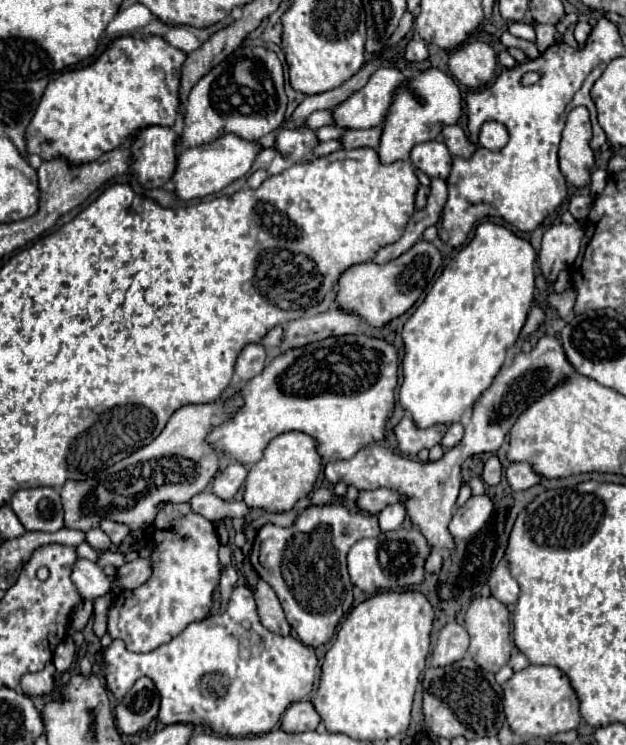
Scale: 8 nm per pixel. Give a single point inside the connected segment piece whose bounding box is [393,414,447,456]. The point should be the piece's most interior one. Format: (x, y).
(410, 440)

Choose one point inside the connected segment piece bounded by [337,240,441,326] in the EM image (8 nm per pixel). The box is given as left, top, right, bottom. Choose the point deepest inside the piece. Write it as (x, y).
(378, 294)

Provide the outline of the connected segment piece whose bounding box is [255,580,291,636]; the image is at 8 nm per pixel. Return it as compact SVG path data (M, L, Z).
M259 580L259 584L257 584L255 602L257 602L259 618L265 628L269 628L271 632L281 634L281 636L291 636L291 626L283 614L283 608L281 608L273 588L265 580Z

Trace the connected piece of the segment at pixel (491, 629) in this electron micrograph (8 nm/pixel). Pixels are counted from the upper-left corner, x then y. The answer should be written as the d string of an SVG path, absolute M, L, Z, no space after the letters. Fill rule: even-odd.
M493 596L489 598L475 598L465 614L465 628L471 636L471 646L469 652L473 656L473 660L489 672L499 672L507 662L509 662L509 652L511 652L511 642L509 642L509 634L511 634L511 624L509 624L509 610L505 604L501 604L499 600L495 600Z

